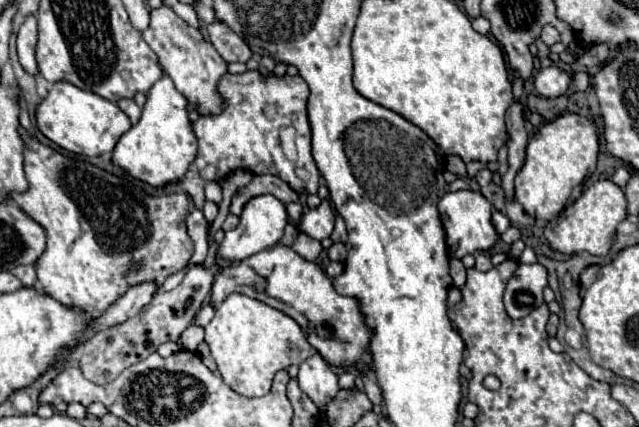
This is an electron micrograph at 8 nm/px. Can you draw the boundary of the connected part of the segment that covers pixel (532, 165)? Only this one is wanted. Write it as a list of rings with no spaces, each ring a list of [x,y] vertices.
[[[563,113],[539,127],[527,145],[527,159],[515,177],[515,201],[541,221],[555,219],[567,205],[573,187],[577,187],[597,165],[599,135],[591,119],[577,113]]]

